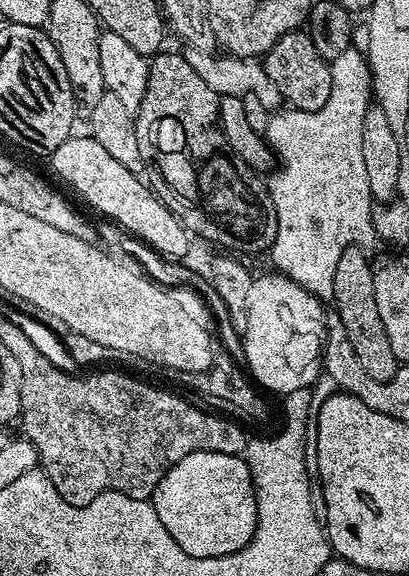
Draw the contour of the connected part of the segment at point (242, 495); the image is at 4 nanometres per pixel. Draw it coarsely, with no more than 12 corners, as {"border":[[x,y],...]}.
{"border":[[193,452],[149,501],[194,558],[245,548],[259,520],[238,454]]}

